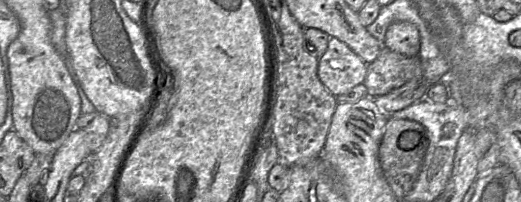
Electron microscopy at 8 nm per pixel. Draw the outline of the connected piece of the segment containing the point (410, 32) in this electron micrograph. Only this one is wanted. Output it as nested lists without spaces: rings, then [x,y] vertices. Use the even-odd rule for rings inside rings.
[[[410,22],[392,23],[386,32],[383,46],[405,57],[415,57],[420,52],[420,34]]]

